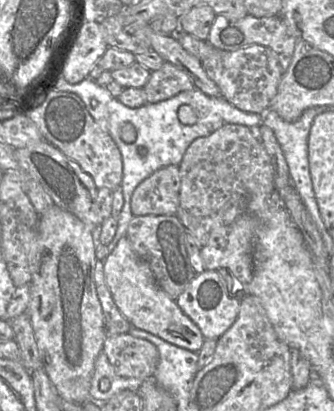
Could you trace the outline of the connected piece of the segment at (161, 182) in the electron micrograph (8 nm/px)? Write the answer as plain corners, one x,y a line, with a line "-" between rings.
179,164
169,165
144,179
135,188
130,199
133,216
175,215
180,184

